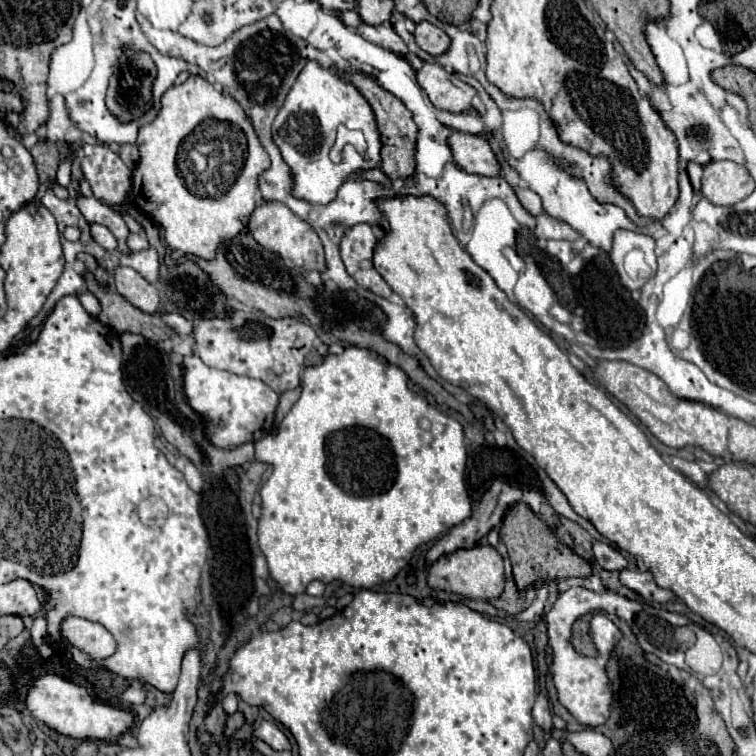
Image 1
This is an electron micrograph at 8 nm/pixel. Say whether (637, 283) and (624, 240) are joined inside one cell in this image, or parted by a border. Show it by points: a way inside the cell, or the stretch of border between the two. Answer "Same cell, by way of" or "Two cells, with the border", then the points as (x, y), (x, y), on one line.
Same cell, by way of (633, 283), (627, 279), (622, 271), (619, 260)

